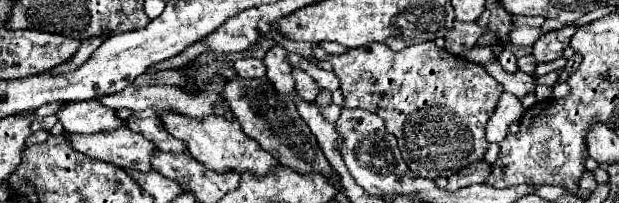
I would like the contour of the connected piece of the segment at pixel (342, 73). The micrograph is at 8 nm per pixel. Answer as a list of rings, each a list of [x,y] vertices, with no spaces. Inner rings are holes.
[[[370,42],[370,44],[358,46],[358,48],[354,48],[354,50],[350,48],[346,54],[328,54],[328,52],[322,50],[320,46],[314,46],[314,58],[316,58],[316,60],[322,60],[322,58],[324,58],[324,60],[330,60],[330,62],[332,62],[334,72],[336,72],[336,76],[340,78],[340,90],[342,90],[342,96],[344,96],[344,108],[370,110],[370,112],[378,114],[378,116],[384,120],[386,130],[390,130],[390,134],[396,136],[398,148],[400,148],[400,152],[402,152],[402,158],[406,158],[408,168],[410,168],[416,176],[432,178],[432,180],[436,180],[438,176],[450,178],[450,176],[454,176],[458,170],[470,166],[470,162],[478,162],[478,160],[484,158],[484,154],[486,154],[486,150],[488,150],[488,146],[490,146],[488,140],[486,140],[486,136],[484,136],[484,126],[486,126],[486,122],[490,120],[490,116],[494,114],[494,108],[496,108],[496,104],[498,104],[498,98],[500,98],[500,94],[502,94],[502,90],[504,90],[502,84],[498,84],[498,82],[484,70],[484,66],[474,64],[474,62],[468,62],[468,60],[462,60],[462,58],[458,58],[458,56],[454,56],[454,54],[448,54],[444,48],[438,48],[434,42],[414,44],[414,46],[410,46],[410,48],[406,48],[406,50],[400,50],[400,52],[392,52],[388,46],[382,46],[382,44],[378,44],[378,42]]]

